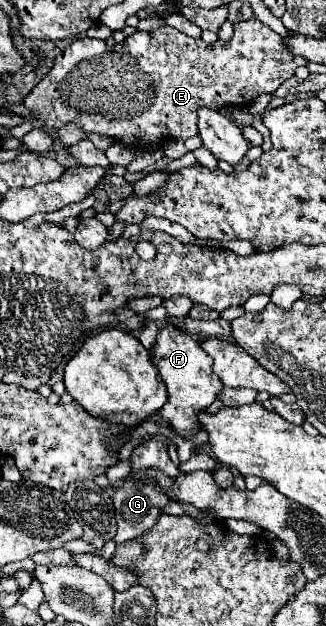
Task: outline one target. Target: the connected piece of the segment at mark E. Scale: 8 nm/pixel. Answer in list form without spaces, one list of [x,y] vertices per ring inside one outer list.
[[[259,19],[235,23],[235,29],[237,33],[229,41],[217,41],[215,45],[187,37],[169,25],[155,31],[137,31],[113,47],[101,39],[79,37],[61,55],[57,55],[53,69],[27,95],[29,113],[35,117],[35,125],[47,131],[59,131],[73,123],[85,133],[107,135],[127,147],[141,145],[141,151],[161,149],[171,139],[185,141],[195,137],[197,111],[203,105],[211,109],[217,109],[219,105],[247,107],[259,95],[273,93],[285,79],[293,77],[299,65],[307,65],[305,57],[293,55],[285,47],[285,39]]]

